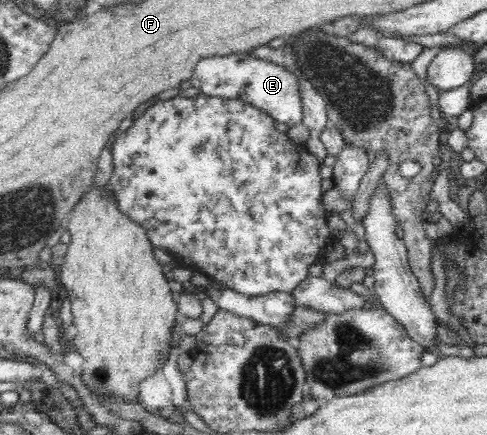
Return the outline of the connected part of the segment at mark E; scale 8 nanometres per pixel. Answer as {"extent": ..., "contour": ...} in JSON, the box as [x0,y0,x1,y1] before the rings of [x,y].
{"extent":[190,52,304,128],"contour":[[[248,52],[205,58],[197,64],[190,79],[191,85],[198,88],[203,95],[225,100],[241,100],[288,128],[301,125],[304,116],[299,81],[299,78],[283,65],[254,58]]]}

